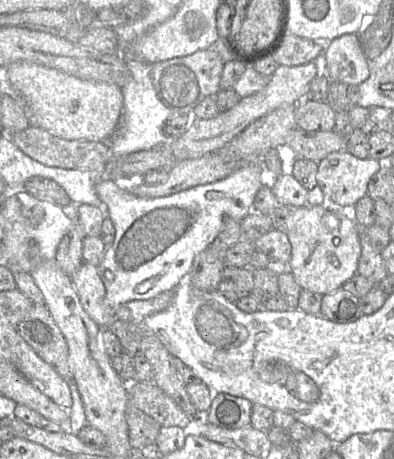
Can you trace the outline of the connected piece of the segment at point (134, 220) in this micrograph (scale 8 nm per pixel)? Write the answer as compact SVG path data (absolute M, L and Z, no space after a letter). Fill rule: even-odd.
M260 161L243 165L216 182L157 198L136 196L119 187L112 179L100 180L96 184L96 191L106 216L111 219L115 228L115 240L112 246L106 247L97 266L98 274L106 288L107 305L115 310L123 303L151 299L164 291L174 290L187 278L195 257L211 245L228 220L242 220L252 213L255 196L265 182L265 170Z

